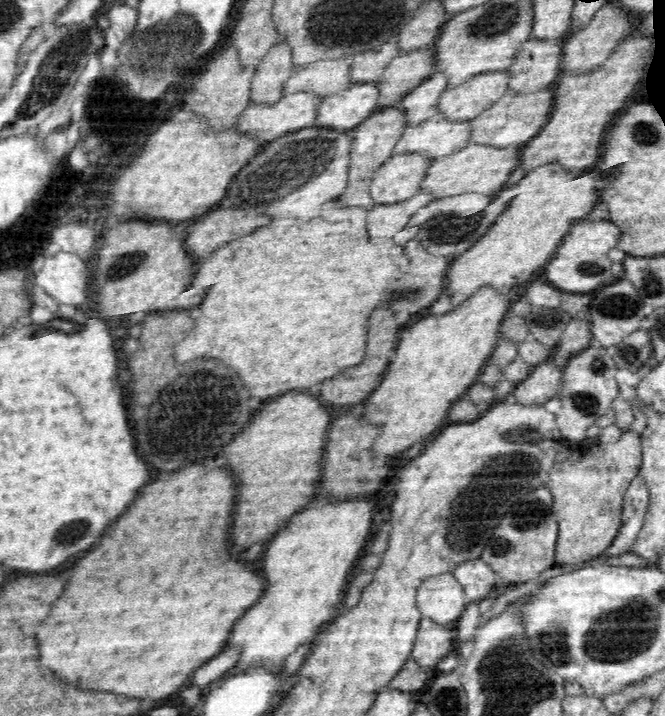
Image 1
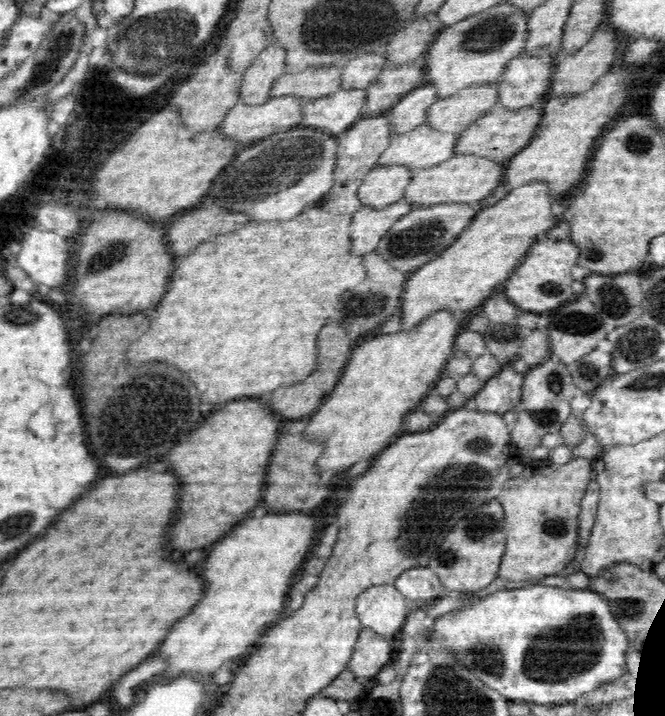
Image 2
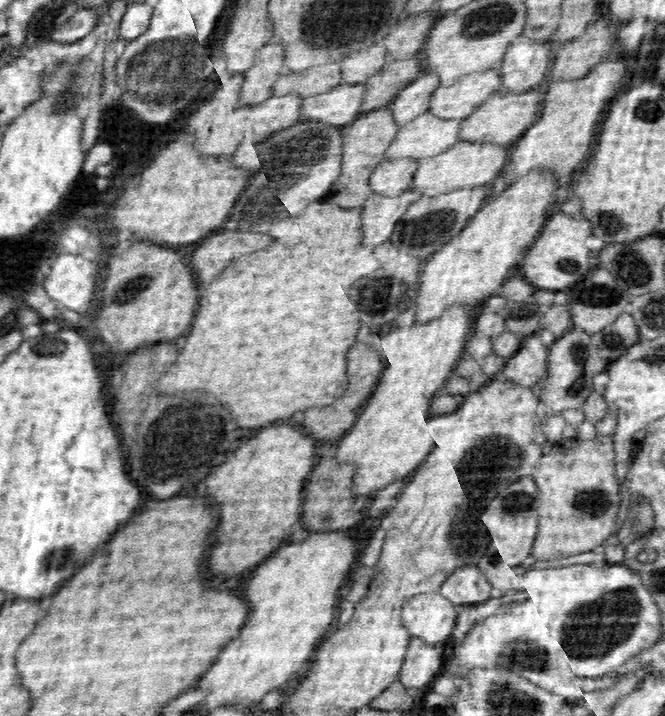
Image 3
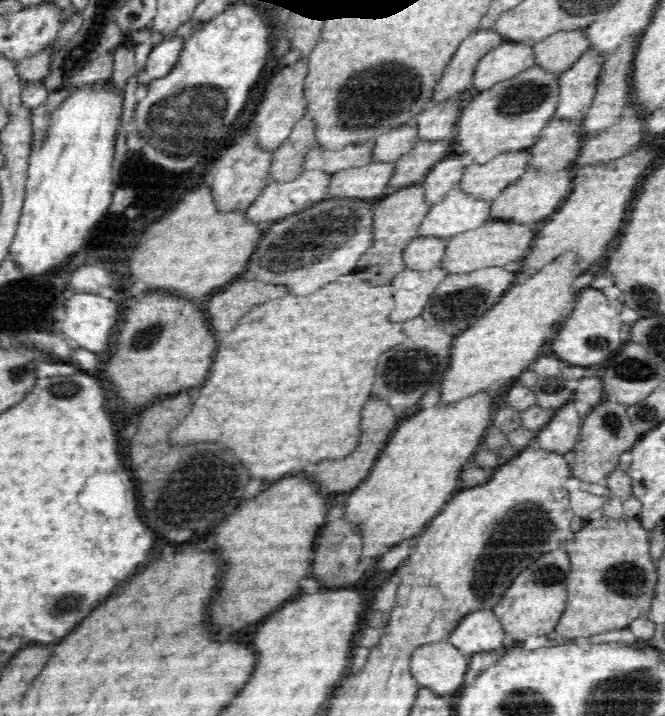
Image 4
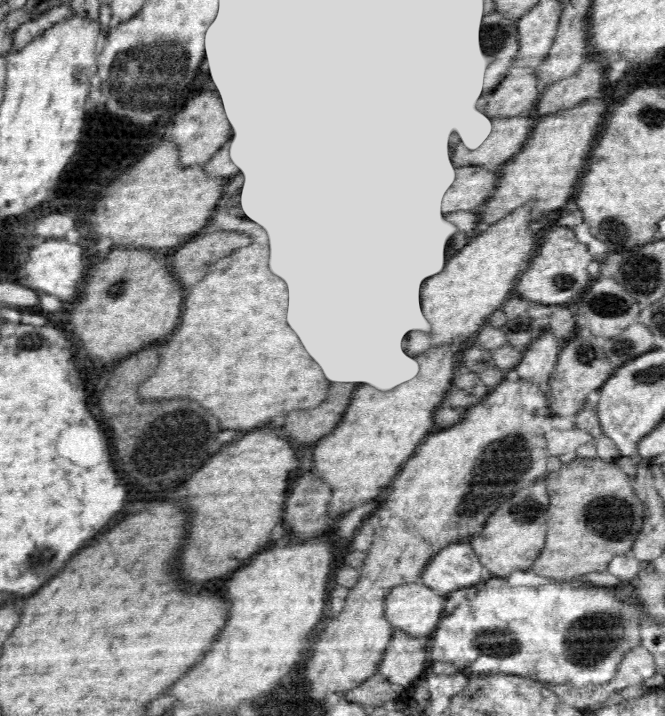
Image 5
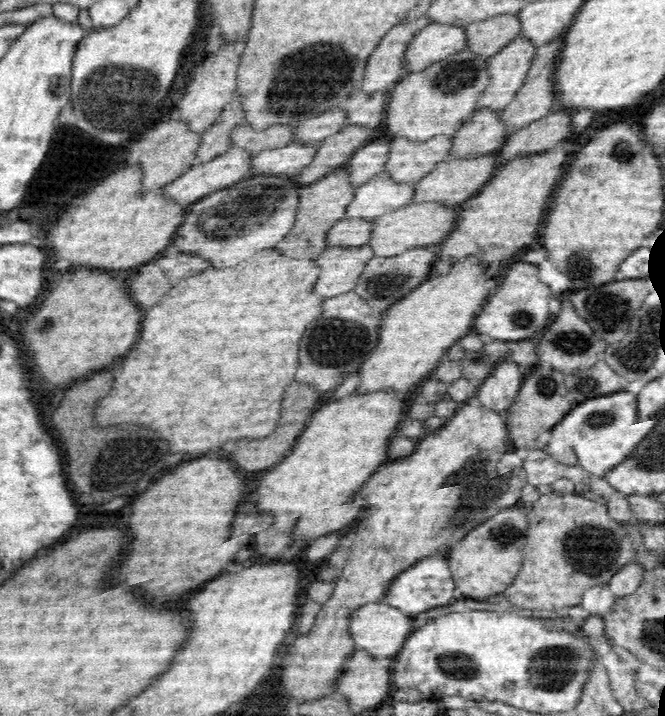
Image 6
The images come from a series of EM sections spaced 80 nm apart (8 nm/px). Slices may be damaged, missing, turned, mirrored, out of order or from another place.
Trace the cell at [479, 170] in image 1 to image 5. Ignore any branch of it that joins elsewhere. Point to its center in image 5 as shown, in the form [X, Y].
[458, 188]

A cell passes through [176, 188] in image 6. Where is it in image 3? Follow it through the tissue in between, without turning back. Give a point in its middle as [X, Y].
[251, 124]

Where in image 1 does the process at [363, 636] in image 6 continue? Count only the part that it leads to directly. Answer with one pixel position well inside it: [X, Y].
[440, 598]

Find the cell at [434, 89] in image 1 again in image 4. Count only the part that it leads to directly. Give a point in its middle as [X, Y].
[448, 174]

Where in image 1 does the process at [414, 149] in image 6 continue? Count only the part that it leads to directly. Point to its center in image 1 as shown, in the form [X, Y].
[465, 103]

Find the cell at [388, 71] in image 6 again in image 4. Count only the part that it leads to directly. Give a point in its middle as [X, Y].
[458, 77]

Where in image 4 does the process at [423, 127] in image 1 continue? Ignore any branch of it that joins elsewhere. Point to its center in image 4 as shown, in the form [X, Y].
[458, 212]

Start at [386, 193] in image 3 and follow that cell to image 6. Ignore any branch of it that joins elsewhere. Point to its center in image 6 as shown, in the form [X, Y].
[350, 233]

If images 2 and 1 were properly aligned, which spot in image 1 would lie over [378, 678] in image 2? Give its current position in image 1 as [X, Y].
[438, 669]

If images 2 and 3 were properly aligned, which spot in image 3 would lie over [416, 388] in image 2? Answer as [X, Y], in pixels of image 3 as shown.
[441, 371]

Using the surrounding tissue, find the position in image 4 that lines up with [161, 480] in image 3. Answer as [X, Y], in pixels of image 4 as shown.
[178, 523]

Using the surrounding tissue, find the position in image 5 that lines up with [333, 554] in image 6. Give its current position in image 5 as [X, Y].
[358, 537]

